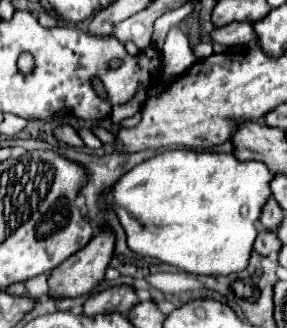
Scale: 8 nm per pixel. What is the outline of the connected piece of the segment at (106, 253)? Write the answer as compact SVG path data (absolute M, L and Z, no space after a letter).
M102 225L100 231L90 239L86 247L70 255L64 263L60 263L60 267L56 267L56 271L50 273L48 277L50 293L54 297L80 297L92 291L104 279L104 271L112 259L112 253L114 253L114 233L106 225Z

